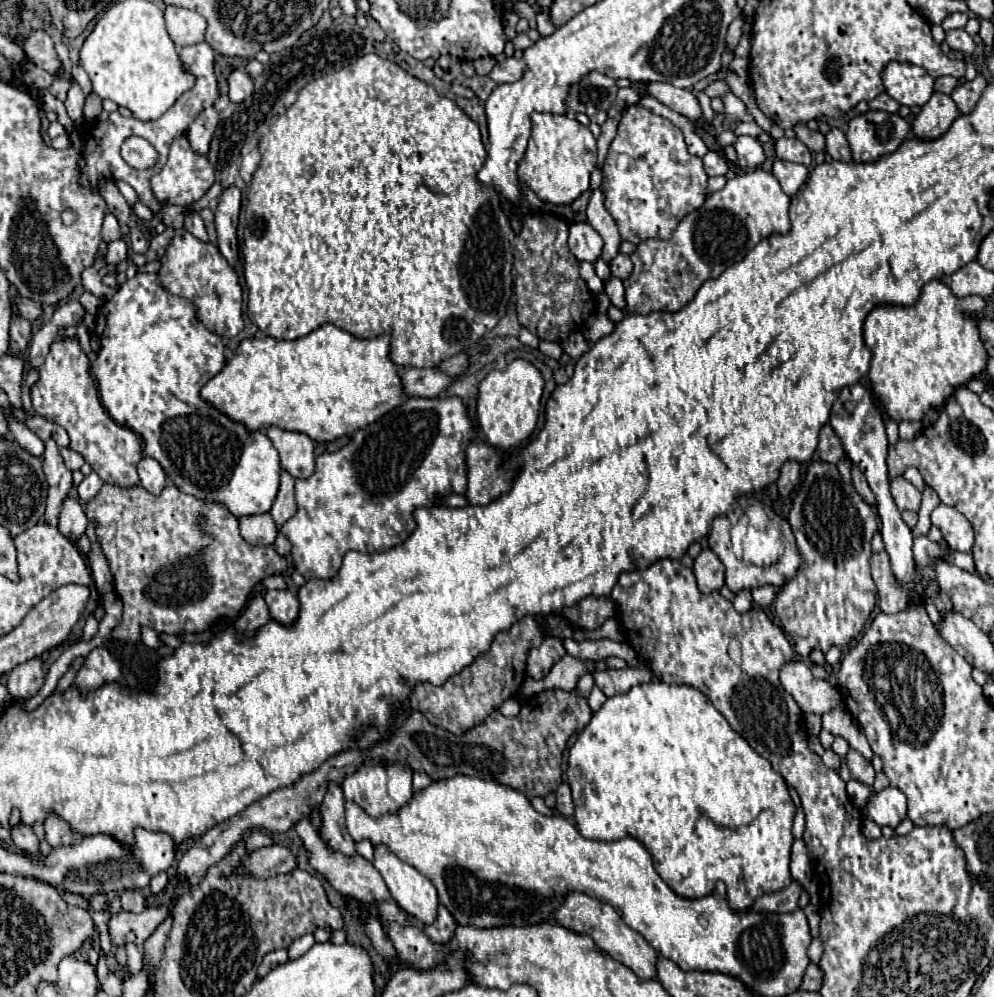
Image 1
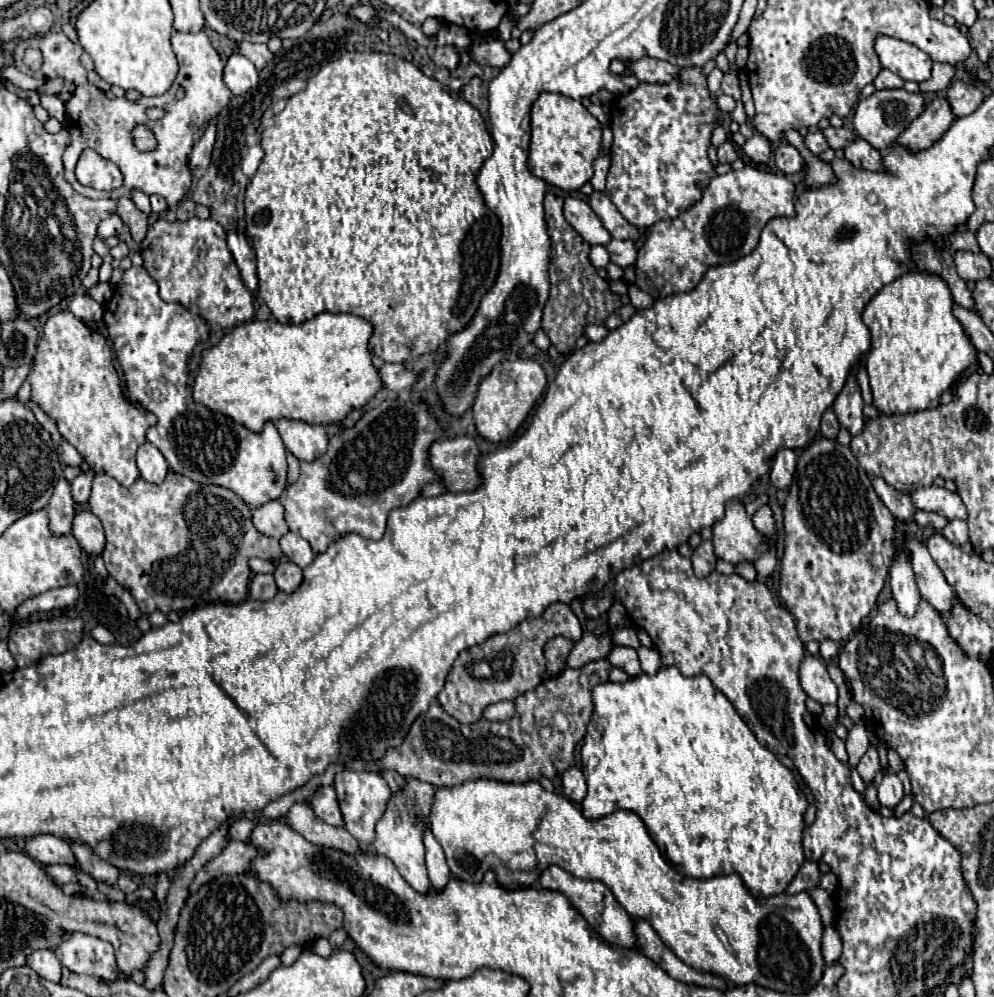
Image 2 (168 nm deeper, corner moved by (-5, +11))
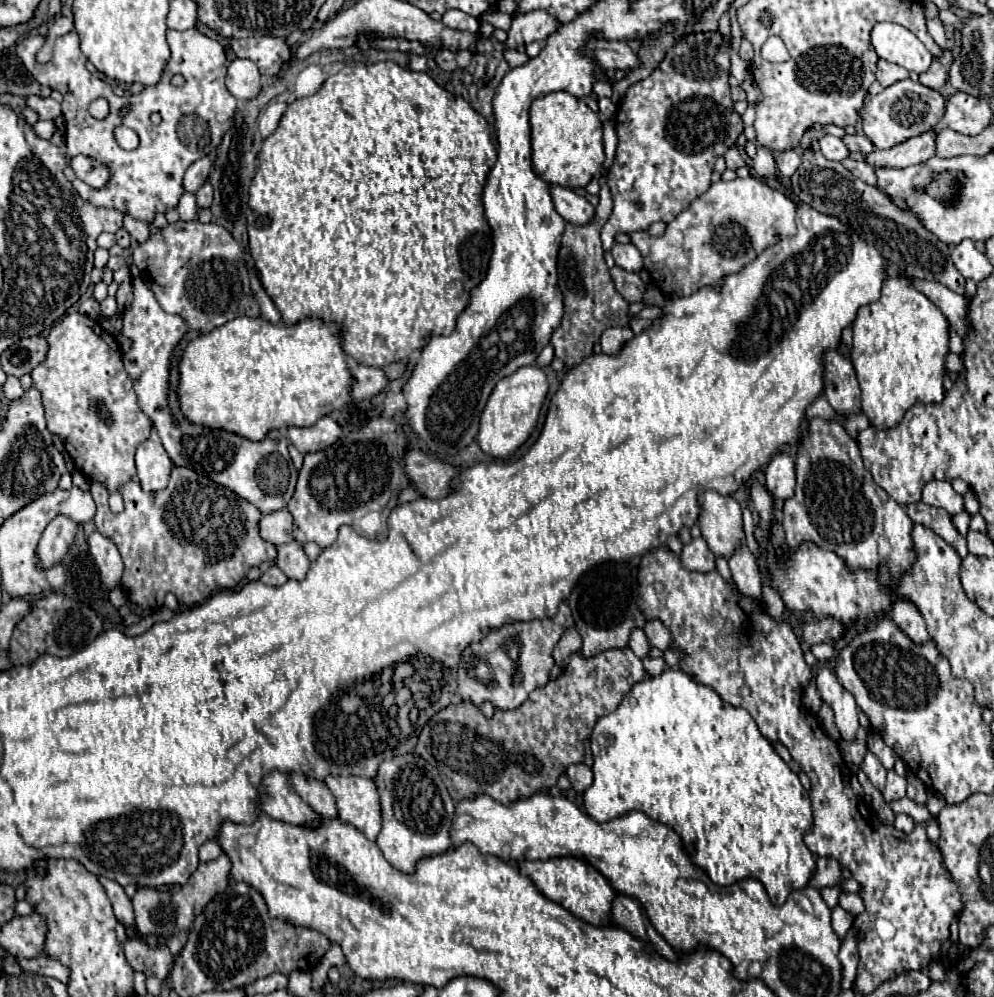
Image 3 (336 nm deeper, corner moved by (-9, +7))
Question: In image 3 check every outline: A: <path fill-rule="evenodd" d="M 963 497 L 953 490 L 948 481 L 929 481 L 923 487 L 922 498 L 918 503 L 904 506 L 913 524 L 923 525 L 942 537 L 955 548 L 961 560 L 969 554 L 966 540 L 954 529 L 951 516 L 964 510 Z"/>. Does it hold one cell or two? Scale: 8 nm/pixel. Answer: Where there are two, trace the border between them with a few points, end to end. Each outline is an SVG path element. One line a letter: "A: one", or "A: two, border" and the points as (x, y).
A: two, border (920, 501), (938, 508), (944, 508), (951, 515)

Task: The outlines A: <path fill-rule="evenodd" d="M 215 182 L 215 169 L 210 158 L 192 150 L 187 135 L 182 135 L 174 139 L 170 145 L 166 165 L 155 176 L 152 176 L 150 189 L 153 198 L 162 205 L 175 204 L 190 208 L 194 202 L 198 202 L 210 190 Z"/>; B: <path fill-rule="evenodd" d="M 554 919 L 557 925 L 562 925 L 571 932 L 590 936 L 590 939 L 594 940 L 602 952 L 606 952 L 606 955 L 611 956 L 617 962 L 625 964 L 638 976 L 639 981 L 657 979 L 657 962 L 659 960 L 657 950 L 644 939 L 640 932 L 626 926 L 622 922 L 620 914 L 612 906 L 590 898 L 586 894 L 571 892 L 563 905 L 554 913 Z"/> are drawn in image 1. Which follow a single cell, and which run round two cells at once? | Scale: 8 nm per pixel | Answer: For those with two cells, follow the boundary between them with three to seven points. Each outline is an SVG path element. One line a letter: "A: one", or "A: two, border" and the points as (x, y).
A: one
B: one

